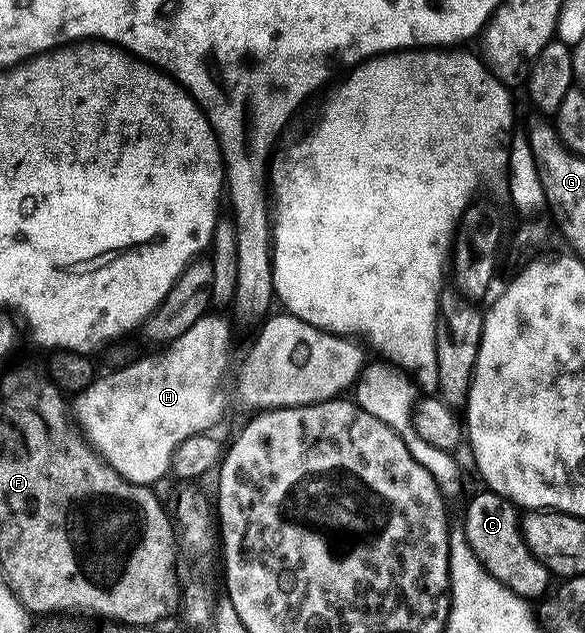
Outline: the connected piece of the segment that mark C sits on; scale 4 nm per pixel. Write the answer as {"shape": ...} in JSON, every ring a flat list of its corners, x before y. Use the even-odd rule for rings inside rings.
{"shape":[[482,492,468,503,467,514,461,522,465,539,469,547,473,547,473,555,477,555,481,567,485,567,485,571,489,571,489,575,493,575,497,583,509,587,509,591,513,591,518,597,542,598,552,588,553,574,547,570,545,563,534,557,533,551,528,549,523,538,520,510,500,493]]}

